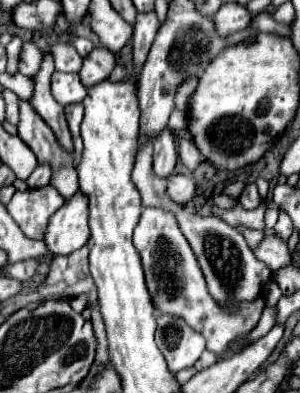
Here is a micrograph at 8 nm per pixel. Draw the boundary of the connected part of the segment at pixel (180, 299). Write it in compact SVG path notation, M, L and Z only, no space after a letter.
M155 206L143 208L141 218L135 226L133 242L135 242L135 248L139 248L147 288L151 292L155 308L167 314L183 316L183 320L187 320L191 328L195 328L205 336L207 350L223 358L233 342L243 340L257 326L259 316L265 308L263 298L251 304L243 304L243 308L239 308L239 312L233 312L233 314L223 312L219 306L215 306L215 300L211 300L207 292L203 272L195 260L195 254L191 252L191 246L183 236L183 232L179 230L177 218L171 210L155 208Z

